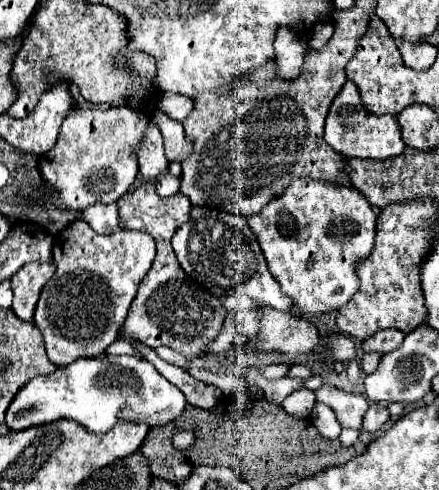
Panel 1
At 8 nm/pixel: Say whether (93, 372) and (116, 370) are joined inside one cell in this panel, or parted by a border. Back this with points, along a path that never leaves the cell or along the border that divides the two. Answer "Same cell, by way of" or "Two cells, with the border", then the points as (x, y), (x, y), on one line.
Same cell, by way of (99, 365)

